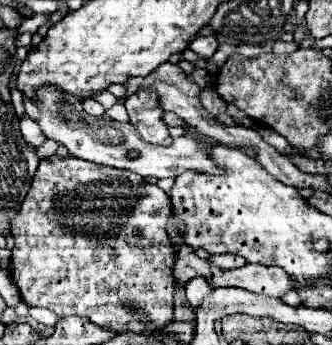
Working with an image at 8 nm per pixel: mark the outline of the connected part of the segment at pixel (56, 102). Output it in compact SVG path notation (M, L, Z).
M44 85L36 91L34 97L24 97L26 113L38 121L40 129L48 139L54 139L56 143L68 147L72 157L92 161L96 165L110 165L118 169L134 171L142 177L178 177L182 171L202 171L202 173L218 173L218 167L214 167L214 161L206 155L200 143L194 143L194 139L182 135L172 141L172 145L152 145L146 143L138 131L130 123L112 123L112 119L104 117L92 117L82 109L82 101L68 93L58 93L56 85Z

